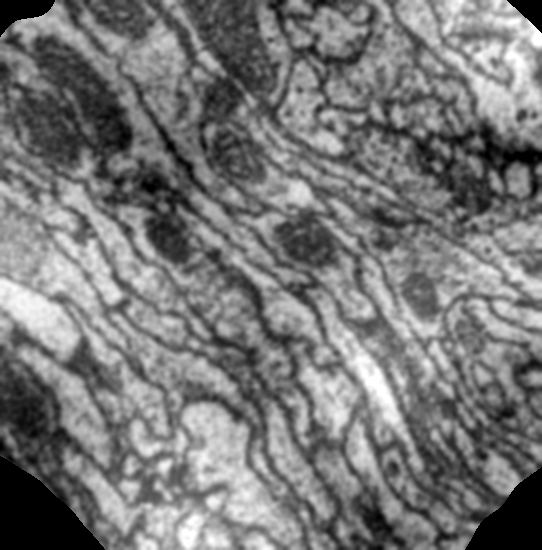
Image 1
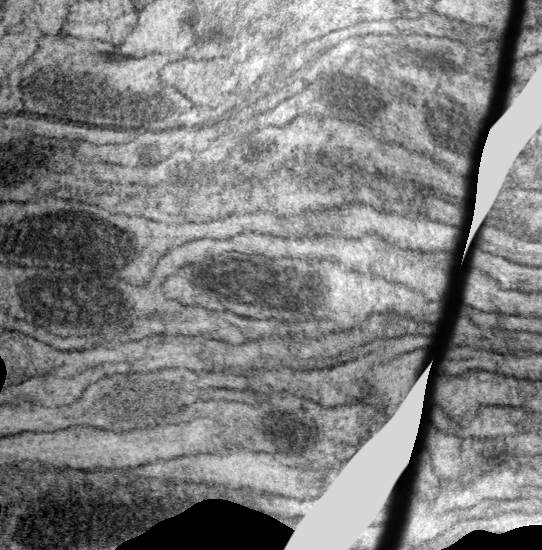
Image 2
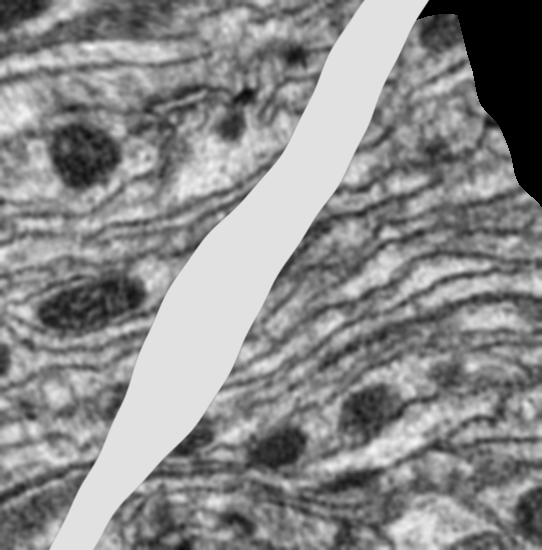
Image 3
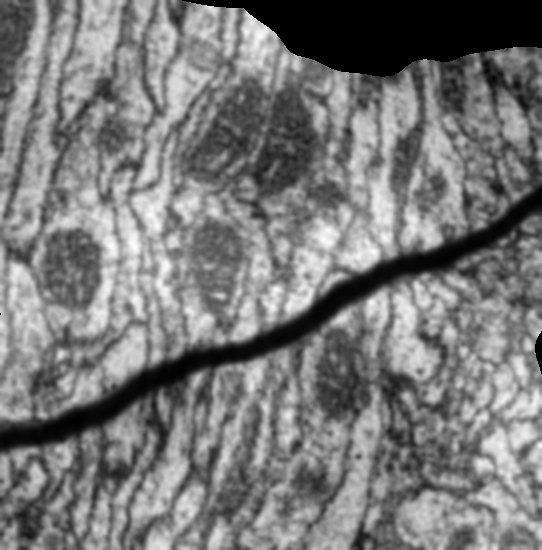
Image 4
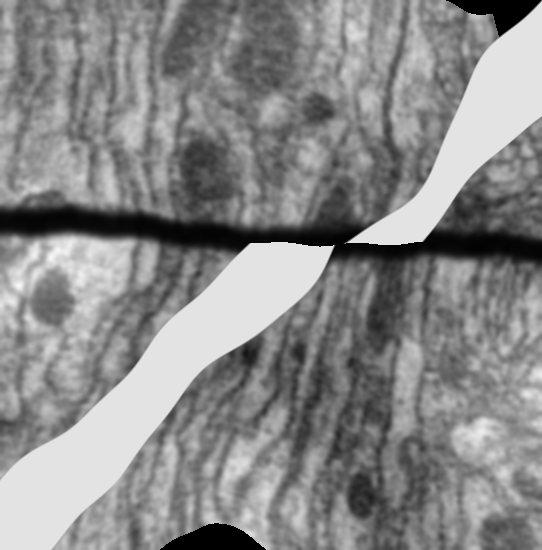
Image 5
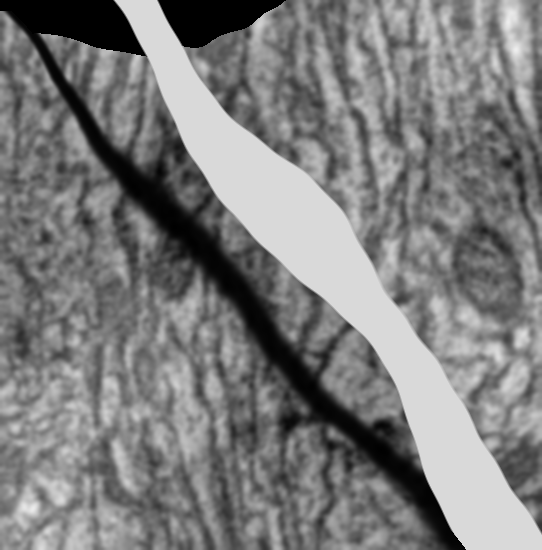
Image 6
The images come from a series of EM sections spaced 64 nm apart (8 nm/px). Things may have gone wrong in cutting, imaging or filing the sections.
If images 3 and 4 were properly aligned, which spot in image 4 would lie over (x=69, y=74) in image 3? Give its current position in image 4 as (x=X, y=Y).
(x=11, y=300)

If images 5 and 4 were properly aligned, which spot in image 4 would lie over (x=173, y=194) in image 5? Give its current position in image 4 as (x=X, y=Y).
(x=185, y=253)

